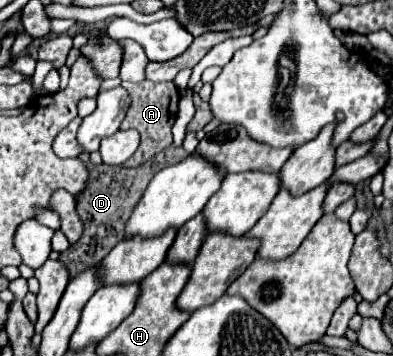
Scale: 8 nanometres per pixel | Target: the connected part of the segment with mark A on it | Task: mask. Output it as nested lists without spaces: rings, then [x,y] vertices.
[[[124,81],[122,87],[130,95],[130,107],[128,107],[128,113],[126,113],[120,129],[136,129],[142,137],[138,151],[132,155],[132,159],[128,159],[124,163],[124,167],[138,167],[138,165],[146,163],[148,159],[152,159],[162,149],[172,145],[172,131],[170,129],[172,129],[174,119],[176,119],[180,91],[172,81],[168,81],[168,83],[148,83],[148,81],[128,83],[128,81]]]

